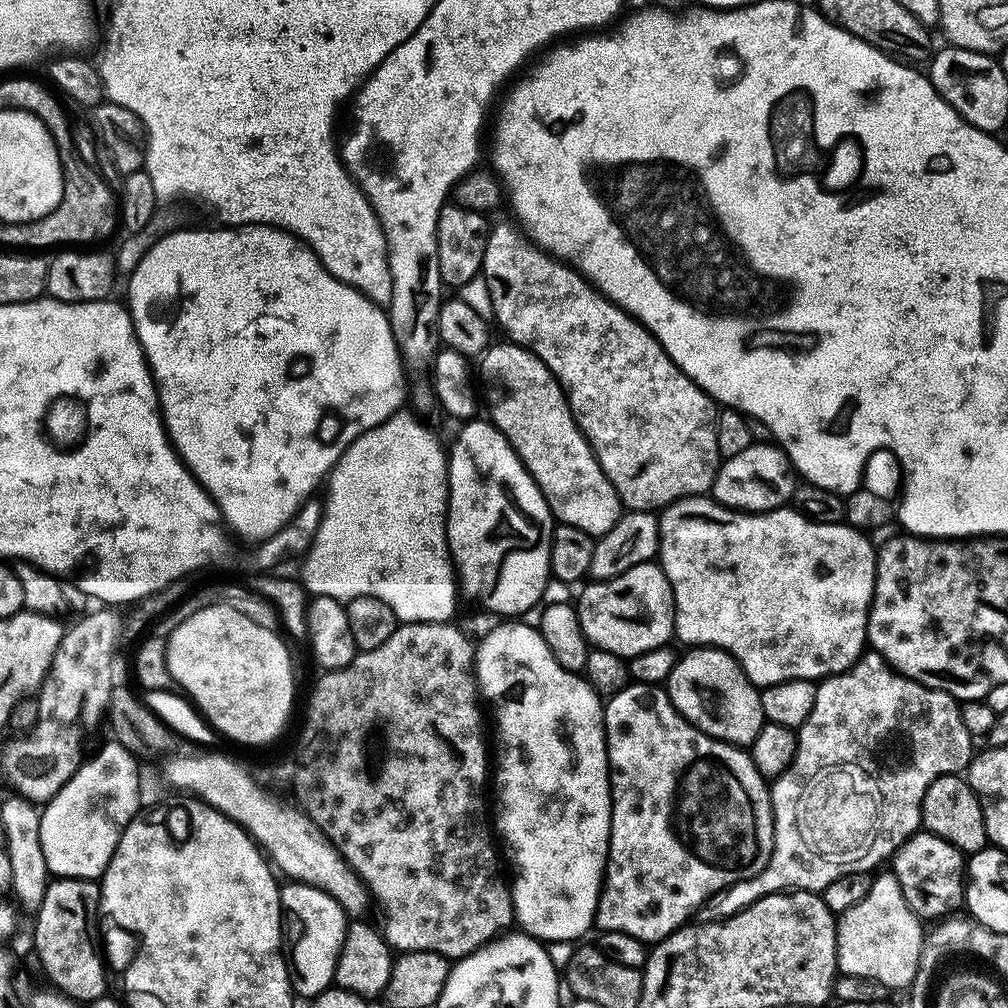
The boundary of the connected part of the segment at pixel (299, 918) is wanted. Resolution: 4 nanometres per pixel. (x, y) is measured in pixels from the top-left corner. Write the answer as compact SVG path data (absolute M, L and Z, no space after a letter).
M285 883L280 889L282 932L286 937L286 959L297 997L315 998L333 987L344 935L350 923L344 907L313 884Z

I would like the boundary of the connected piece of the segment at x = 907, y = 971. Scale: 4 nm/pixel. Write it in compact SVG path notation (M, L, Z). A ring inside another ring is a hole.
M885 874L876 876L872 881L869 893L860 902L839 913L836 925L836 962L839 971L846 976L870 978L874 982L882 982L890 990L907 989L918 970L919 954L922 950L926 931L921 917L916 915L902 894L902 886L898 886L895 876Z

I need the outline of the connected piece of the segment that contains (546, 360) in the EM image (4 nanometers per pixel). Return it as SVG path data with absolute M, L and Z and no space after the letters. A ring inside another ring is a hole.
M500 224L491 229L488 240L485 242L485 254L482 267L483 279L488 281L488 289L492 292L492 312L494 320L501 324L509 332L511 343L519 344L521 348L535 354L556 376L563 388L565 396L568 398L568 405L572 411L572 417L576 419L576 424L588 440L596 460L602 466L602 470L610 478L614 490L618 494L621 505L625 509L633 512L651 512L663 510L674 500L679 500L686 496L699 496L707 493L716 480L716 473L720 471L722 457L718 450L718 438L716 437L716 417L718 415L717 405L708 393L701 390L692 379L680 369L666 354L652 333L644 327L640 321L628 315L623 308L619 308L613 300L597 292L575 268L567 263L561 262L555 256L537 248L523 231L511 228L508 224Z

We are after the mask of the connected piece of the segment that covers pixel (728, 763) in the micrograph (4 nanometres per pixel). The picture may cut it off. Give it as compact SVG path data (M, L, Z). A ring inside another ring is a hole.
M629 683L618 694L607 697L604 704L604 741L608 744L608 770L612 786L612 825L608 839L608 862L604 883L600 889L600 900L596 903L595 927L604 932L621 932L643 940L645 945L655 946L665 940L671 932L683 928L707 904L711 896L717 896L731 884L757 876L772 856L772 845L776 843L776 831L772 821L772 794L766 777L756 768L751 755L743 747L715 740L694 727L672 704L667 691L654 684Z

